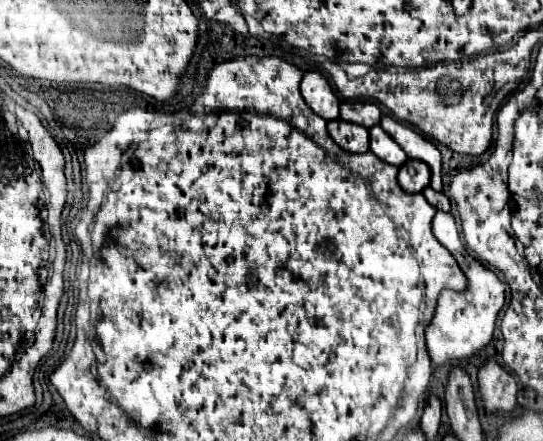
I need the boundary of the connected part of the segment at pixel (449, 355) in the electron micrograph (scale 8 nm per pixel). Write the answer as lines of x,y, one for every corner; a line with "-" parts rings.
437,211
437,215
433,217
433,223
431,223
431,229
433,229
433,235
439,239
439,243
451,251
451,255
457,259
461,271
467,277
465,291
443,289
443,293
439,295
433,319
425,327
427,349
429,349
433,365
449,365
451,361
461,361
461,359
471,357
473,353
477,353
481,347
485,347
491,341
497,313
501,311
501,307
505,303
505,285
491,269
483,267
477,259
473,259
465,251
465,245
459,239
455,219
451,213

